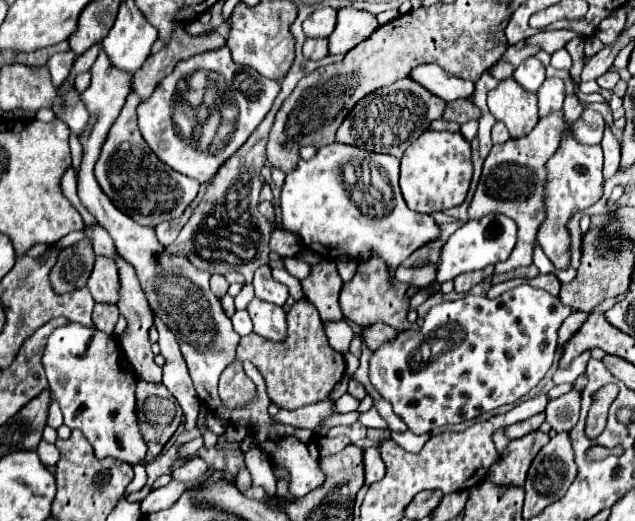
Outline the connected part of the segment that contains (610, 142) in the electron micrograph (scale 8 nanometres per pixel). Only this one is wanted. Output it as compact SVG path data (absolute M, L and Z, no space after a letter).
M609 126L605 128L605 136L603 136L601 146L603 146L603 152L605 152L603 178L605 178L605 182L607 182L607 180L611 180L611 178L617 174L617 170L619 170L619 142L617 142L617 138L613 136L613 132L611 132Z

